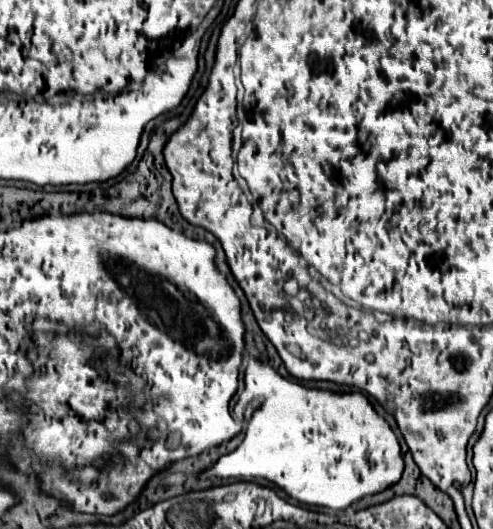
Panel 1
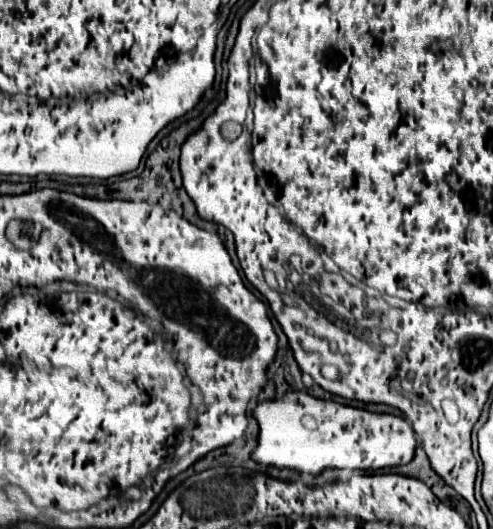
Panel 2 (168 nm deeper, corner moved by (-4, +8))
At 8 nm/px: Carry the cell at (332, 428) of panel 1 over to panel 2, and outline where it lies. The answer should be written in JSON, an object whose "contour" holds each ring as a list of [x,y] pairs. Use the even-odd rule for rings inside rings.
{"contour":[[[288,392],[258,402],[252,410],[258,422],[256,450],[250,460],[276,470],[320,476],[326,470],[380,470],[408,464],[416,438],[412,426],[394,414],[370,414],[354,406],[314,398],[308,392]]]}

